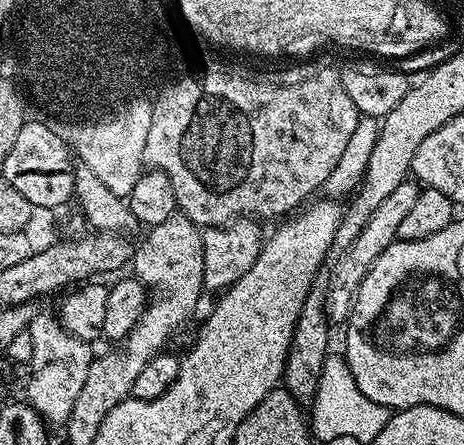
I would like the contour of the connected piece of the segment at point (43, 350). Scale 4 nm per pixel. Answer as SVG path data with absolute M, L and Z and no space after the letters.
M39 314L29 323L29 381L25 384L24 399L34 408L46 425L63 426L71 414L71 406L75 406L75 398L79 398L79 390L83 390L83 381L87 379L87 370L91 366L95 352L91 350L90 341L80 340L71 335L61 324L56 315Z

